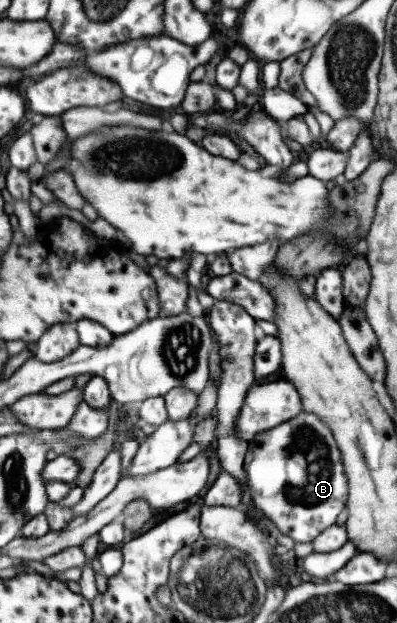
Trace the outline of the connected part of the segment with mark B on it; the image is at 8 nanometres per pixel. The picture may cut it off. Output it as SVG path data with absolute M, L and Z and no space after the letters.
M301 411L281 424L258 432L247 442L243 470L248 494L255 507L269 522L293 543L312 542L321 531L335 524L337 515L345 508L347 483L340 452L327 425L314 414Z

